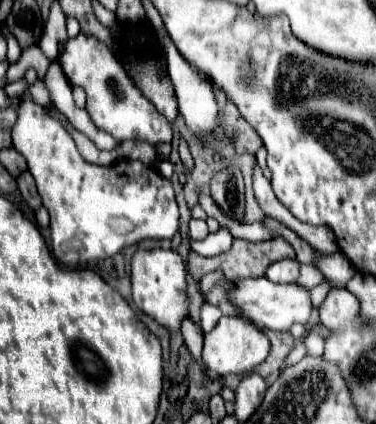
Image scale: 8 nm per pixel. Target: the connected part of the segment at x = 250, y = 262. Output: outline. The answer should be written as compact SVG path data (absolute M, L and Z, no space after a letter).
M265 240L265 242L233 242L231 250L217 254L217 256L201 256L197 252L189 252L189 272L193 276L195 282L199 282L205 274L221 268L225 278L231 282L239 282L239 280L247 280L247 278L261 278L265 276L267 268L277 262L277 260L285 260L285 258L295 258L295 250L287 240Z

